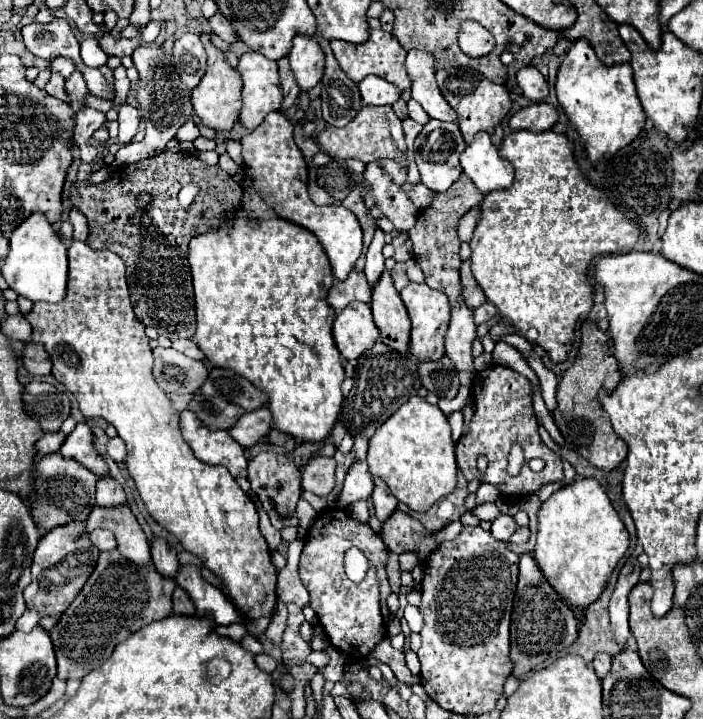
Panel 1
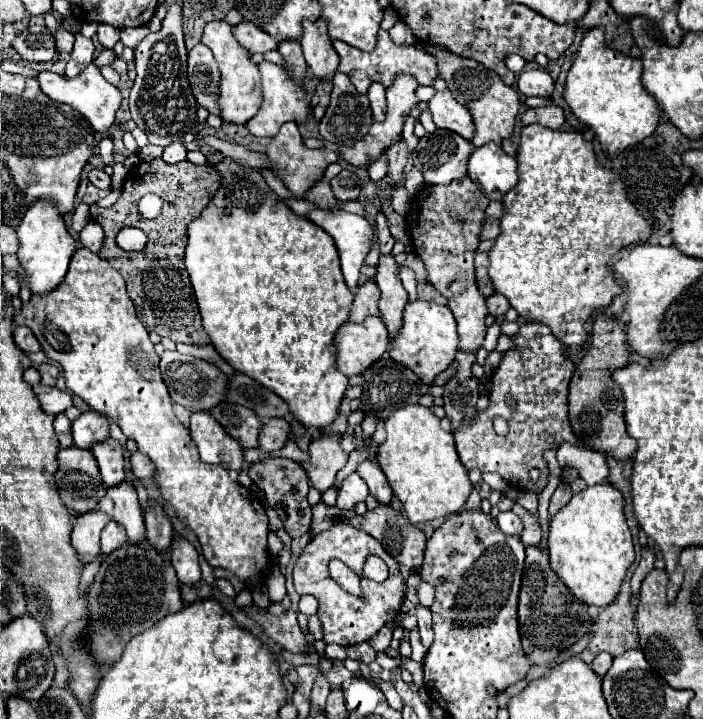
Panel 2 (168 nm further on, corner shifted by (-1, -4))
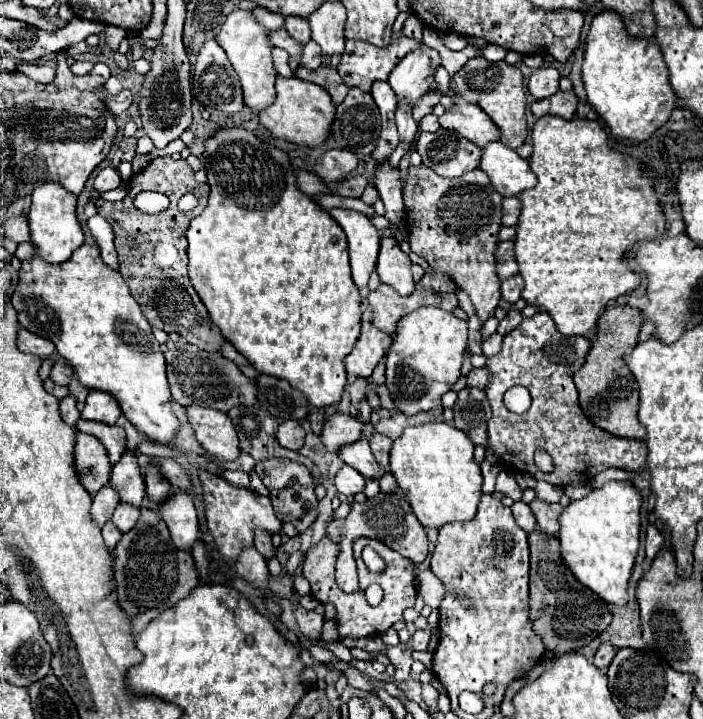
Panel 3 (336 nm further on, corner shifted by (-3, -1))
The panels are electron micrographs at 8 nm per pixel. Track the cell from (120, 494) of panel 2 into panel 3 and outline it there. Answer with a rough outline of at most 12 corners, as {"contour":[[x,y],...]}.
{"contour":[[134,452],[112,466],[120,502],[140,508],[146,486]]}

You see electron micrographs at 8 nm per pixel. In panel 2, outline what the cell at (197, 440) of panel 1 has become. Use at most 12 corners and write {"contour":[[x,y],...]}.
{"contour":[[206,411],[192,413],[200,459],[242,471],[244,451]]}

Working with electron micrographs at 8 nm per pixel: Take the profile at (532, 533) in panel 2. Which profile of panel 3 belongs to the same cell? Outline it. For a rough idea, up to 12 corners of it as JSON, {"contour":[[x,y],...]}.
{"contour":[[530,502],[538,528],[556,536],[562,504]]}

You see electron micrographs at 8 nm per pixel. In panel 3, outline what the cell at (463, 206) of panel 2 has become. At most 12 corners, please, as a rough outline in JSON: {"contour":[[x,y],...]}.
{"contour":[[410,166],[410,248],[470,296],[500,302],[502,194],[480,168]]}

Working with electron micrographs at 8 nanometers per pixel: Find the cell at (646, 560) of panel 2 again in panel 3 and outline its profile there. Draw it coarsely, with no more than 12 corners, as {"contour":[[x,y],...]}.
{"contour":[[654,524],[646,534],[646,558],[654,560],[664,534]]}

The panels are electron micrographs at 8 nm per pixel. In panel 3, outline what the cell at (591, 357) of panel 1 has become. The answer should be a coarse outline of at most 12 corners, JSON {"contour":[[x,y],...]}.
{"contour":[[608,306],[574,374],[588,420],[644,440],[638,384],[624,356],[642,310]]}

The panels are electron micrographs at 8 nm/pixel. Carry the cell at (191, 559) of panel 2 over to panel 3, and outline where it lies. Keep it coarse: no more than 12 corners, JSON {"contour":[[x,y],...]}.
{"contour":[[176,490],[156,508],[178,548],[198,538],[190,494]]}

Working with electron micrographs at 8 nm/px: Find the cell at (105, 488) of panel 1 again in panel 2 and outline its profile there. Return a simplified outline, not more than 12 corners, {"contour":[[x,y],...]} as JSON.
{"contour":[[114,439],[96,443],[98,461],[106,487],[124,481],[122,447]]}

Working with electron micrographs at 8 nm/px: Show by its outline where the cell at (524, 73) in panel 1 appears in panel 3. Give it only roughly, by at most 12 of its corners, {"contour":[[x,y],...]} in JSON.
{"contour":[[542,66],[530,76],[528,90],[536,98],[558,92],[558,70]]}

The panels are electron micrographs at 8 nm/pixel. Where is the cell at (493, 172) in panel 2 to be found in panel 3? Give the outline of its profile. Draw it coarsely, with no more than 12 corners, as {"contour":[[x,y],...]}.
{"contour":[[502,142],[482,150],[480,168],[502,196],[536,184],[528,160]]}

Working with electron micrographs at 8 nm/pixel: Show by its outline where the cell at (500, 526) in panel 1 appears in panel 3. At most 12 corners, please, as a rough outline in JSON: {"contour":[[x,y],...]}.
{"contour":[[514,502],[512,512],[520,528],[536,530],[534,514],[526,502]]}

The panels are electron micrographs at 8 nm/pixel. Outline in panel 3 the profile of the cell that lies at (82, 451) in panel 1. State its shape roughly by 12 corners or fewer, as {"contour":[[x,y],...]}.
{"contour":[[90,390],[84,420],[116,424],[122,410],[114,396]]}

